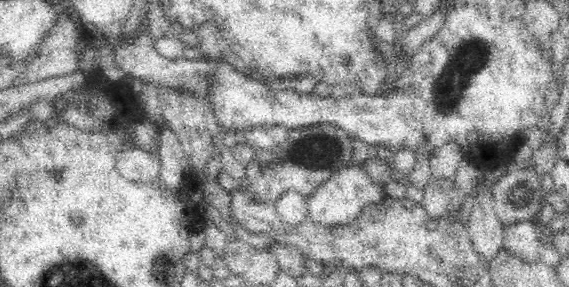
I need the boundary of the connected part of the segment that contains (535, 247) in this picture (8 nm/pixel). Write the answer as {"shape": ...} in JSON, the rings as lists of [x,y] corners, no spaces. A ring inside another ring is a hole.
{"shape":[[[536,219],[509,224],[504,227],[504,248],[517,255],[525,262],[539,259],[543,249],[544,238]]]}

